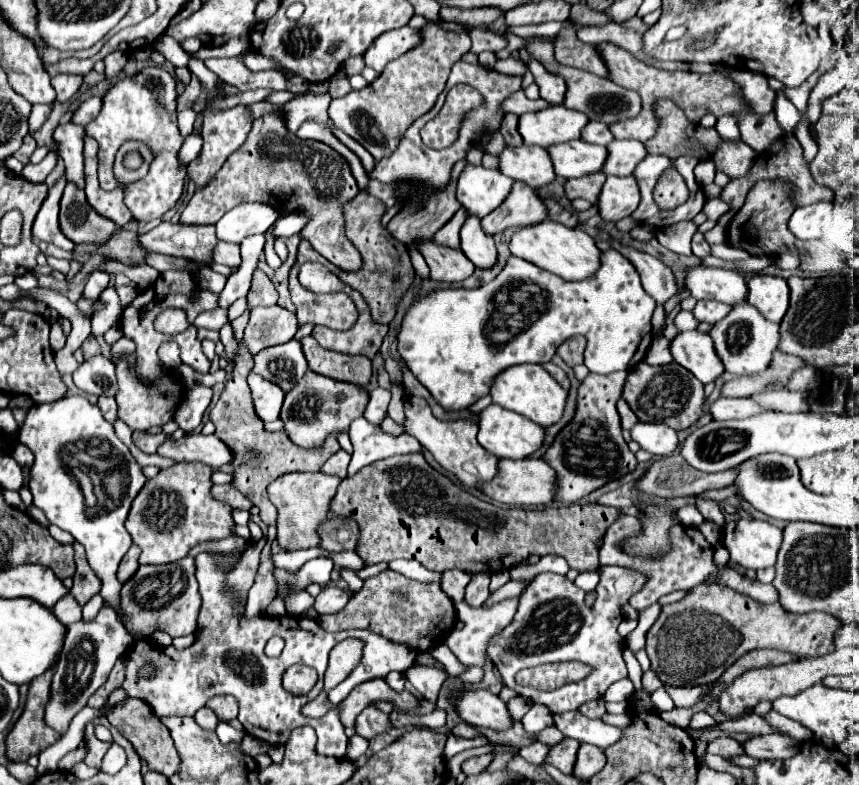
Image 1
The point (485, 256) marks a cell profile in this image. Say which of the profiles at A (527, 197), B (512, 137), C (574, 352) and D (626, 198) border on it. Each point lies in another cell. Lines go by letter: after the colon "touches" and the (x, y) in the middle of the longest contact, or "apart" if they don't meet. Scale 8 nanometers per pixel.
A: touches (485, 231)
B: apart
C: apart
D: apart

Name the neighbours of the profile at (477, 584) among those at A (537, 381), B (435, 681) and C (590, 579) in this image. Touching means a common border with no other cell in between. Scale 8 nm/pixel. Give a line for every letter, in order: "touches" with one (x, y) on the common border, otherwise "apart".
A: apart
B: apart
C: apart

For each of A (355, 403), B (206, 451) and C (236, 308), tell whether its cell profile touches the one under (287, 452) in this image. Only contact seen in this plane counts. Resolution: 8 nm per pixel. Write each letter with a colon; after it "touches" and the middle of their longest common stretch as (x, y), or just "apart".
A: touches (304, 447)
B: touches (227, 445)
C: touches (244, 311)

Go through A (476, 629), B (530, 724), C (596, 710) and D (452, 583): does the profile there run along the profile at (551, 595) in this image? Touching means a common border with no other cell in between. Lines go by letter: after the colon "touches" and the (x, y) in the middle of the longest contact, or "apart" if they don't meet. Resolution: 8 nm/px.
A: touches (503, 628)
B: touches (545, 706)
C: touches (589, 701)
D: apart

